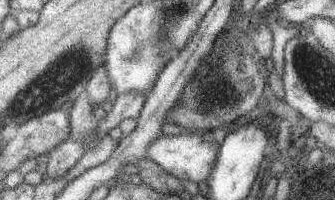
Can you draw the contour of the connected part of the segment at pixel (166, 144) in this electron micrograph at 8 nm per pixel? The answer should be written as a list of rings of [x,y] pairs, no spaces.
[[[185,131],[177,136],[162,136],[152,141],[147,156],[180,182],[188,180],[198,183],[210,179],[218,159],[219,148],[220,145],[208,136]]]

